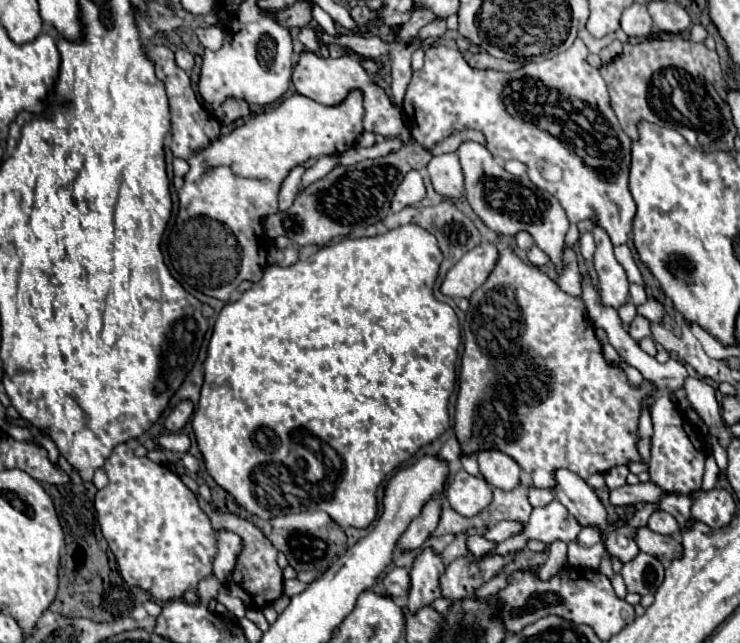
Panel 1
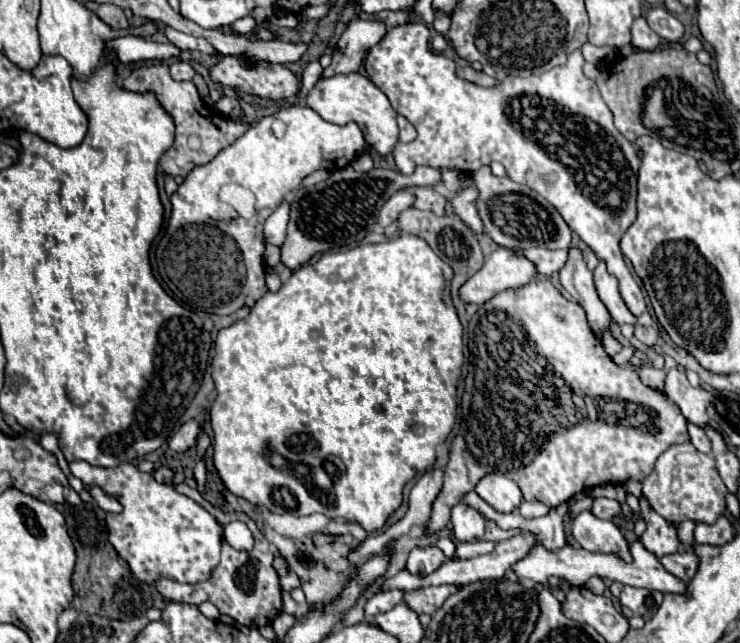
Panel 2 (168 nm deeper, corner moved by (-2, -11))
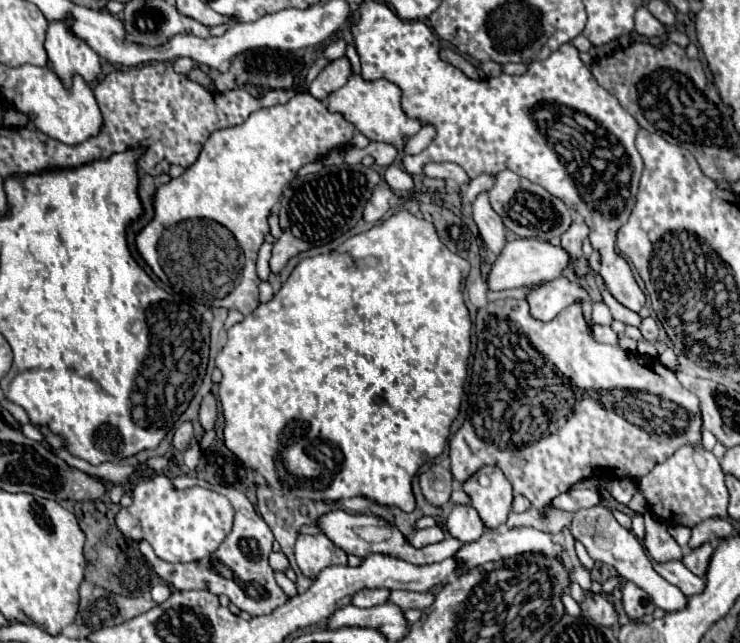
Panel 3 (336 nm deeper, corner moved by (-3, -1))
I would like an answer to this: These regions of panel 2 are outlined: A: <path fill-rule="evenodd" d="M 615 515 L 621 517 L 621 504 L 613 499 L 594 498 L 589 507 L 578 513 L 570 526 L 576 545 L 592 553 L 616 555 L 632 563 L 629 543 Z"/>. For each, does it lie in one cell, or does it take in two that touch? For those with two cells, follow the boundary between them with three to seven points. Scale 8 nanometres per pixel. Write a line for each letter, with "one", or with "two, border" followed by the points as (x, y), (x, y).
A: two, border (587, 509), (598, 518), (614, 520)

